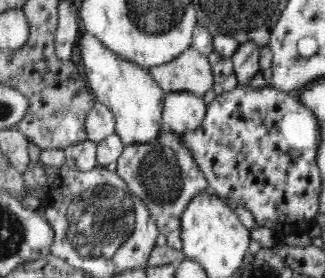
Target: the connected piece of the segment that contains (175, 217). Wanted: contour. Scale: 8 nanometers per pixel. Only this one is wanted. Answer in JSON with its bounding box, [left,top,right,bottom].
[117,126,211,250]

